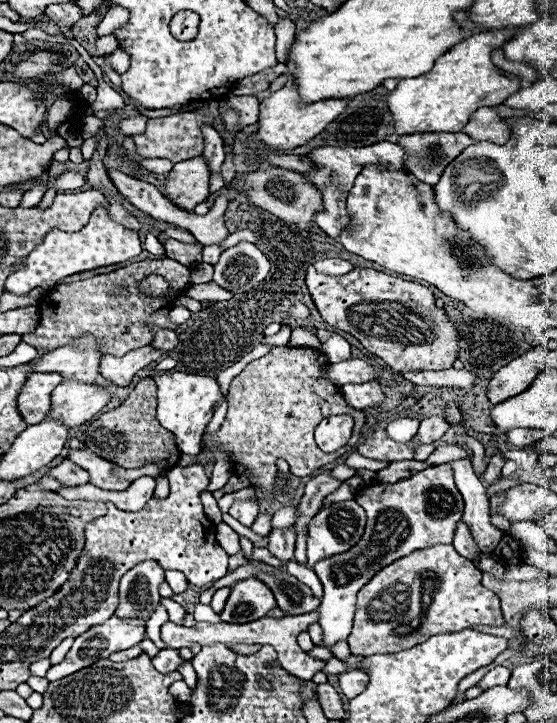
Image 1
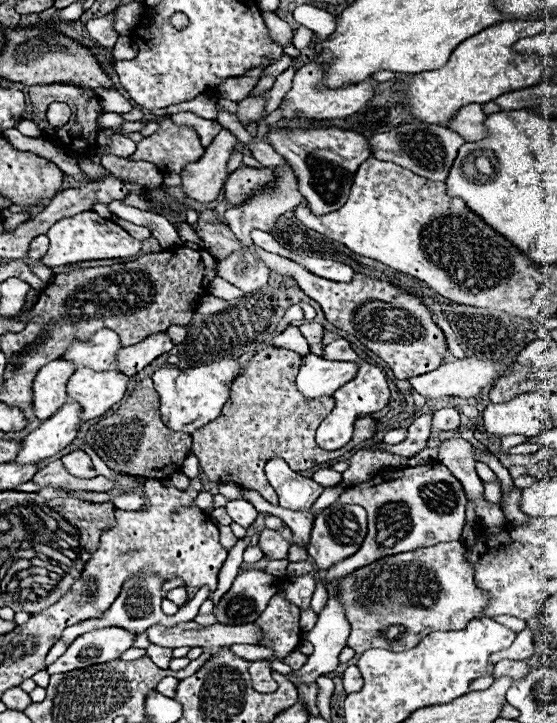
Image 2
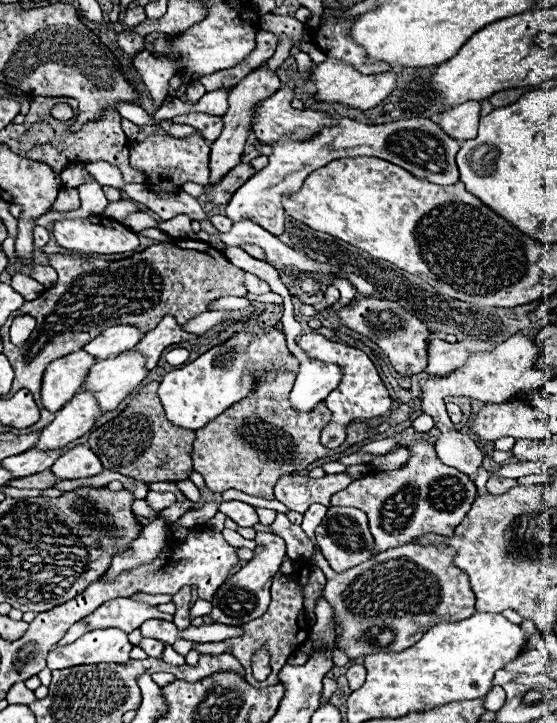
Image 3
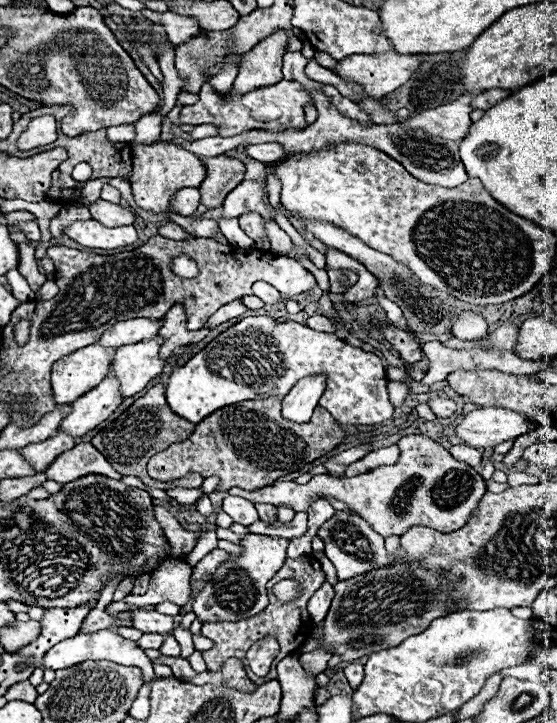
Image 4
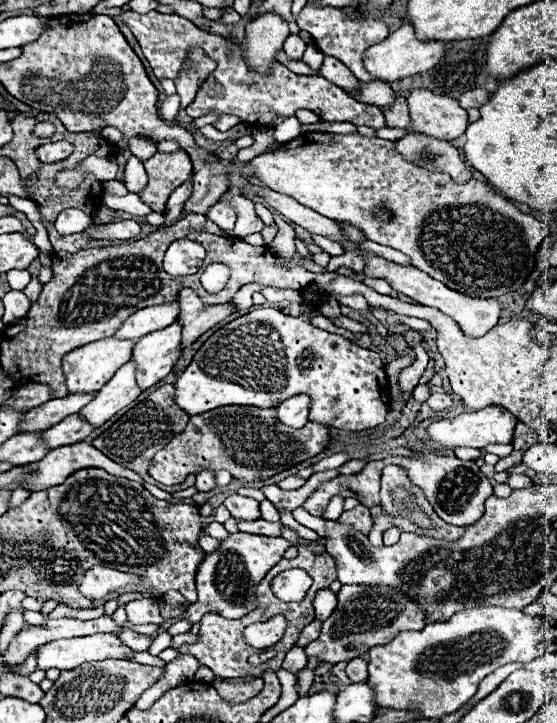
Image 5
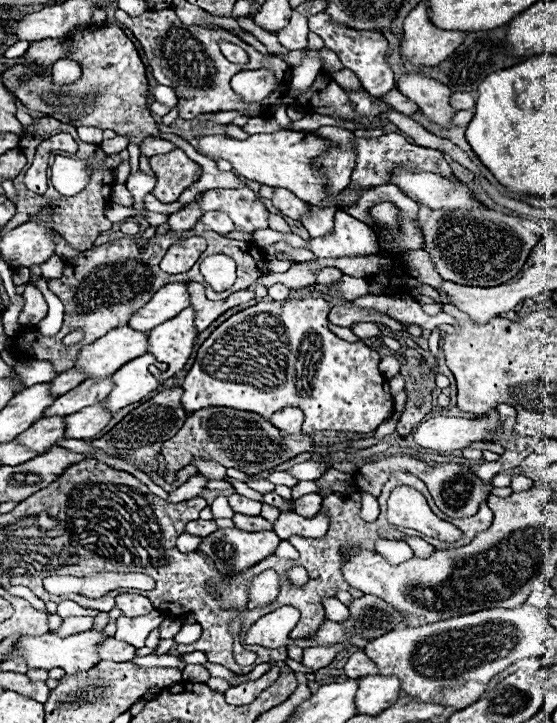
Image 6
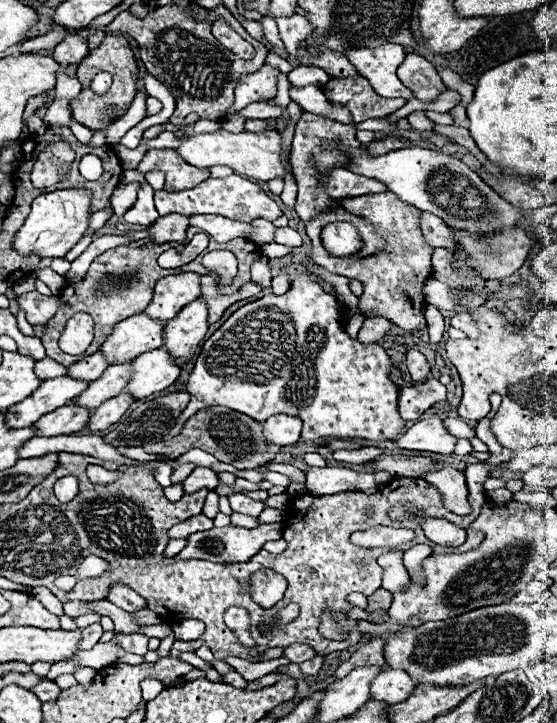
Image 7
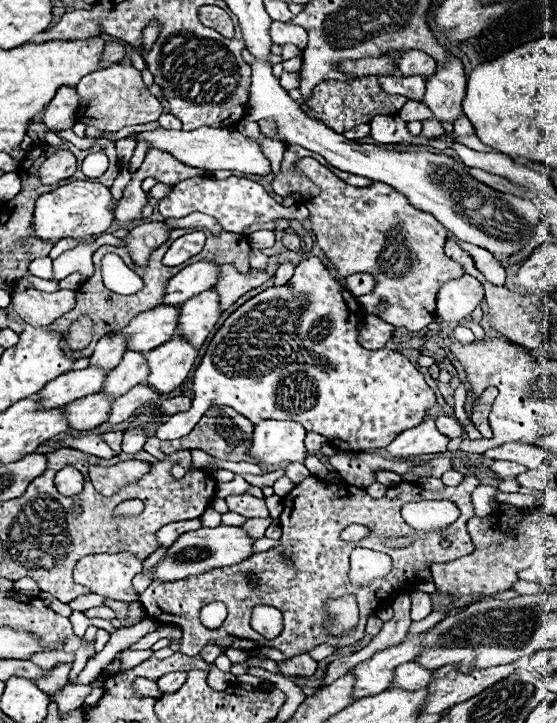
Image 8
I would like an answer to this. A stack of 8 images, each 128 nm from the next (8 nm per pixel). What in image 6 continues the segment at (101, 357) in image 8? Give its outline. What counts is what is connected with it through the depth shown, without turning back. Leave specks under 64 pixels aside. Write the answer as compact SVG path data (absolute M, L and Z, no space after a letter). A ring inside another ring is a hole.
M70 368L68 372L60 374L58 378L54 378L54 380L50 382L50 394L52 394L52 396L60 396L60 394L64 394L64 392L76 388L84 378L86 378L86 376L84 376L82 372Z

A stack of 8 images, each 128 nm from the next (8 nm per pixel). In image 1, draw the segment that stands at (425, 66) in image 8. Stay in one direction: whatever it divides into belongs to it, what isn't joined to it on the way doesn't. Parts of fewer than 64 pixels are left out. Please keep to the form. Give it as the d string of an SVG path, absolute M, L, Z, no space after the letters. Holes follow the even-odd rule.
M480 108L472 114L470 122L464 126L462 132L472 136L474 140L490 140L494 144L506 144L510 126L506 118L500 118L496 114L494 108Z

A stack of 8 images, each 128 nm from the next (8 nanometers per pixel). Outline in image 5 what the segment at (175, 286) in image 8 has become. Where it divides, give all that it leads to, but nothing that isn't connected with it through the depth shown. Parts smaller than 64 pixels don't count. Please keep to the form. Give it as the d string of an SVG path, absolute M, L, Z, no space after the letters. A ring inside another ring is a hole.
M178 302L150 306L144 310L134 312L116 332L114 338L120 340L136 340L144 334L150 334L152 330L162 330L164 326L170 326L178 318Z

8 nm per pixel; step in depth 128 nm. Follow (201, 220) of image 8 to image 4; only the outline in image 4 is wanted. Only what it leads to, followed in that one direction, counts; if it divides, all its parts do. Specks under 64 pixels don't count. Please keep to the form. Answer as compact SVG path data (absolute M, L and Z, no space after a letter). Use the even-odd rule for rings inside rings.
M267 179L262 181L244 180L244 186L236 186L222 204L222 218L240 218L240 214L256 212L264 220L272 220L270 206L264 204Z

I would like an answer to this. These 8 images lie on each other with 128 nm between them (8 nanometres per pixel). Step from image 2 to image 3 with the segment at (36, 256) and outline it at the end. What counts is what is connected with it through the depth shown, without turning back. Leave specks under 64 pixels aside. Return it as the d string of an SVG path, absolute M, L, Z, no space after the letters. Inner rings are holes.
M36 226L34 228L34 250L42 250L48 240L50 240L50 232L42 226Z

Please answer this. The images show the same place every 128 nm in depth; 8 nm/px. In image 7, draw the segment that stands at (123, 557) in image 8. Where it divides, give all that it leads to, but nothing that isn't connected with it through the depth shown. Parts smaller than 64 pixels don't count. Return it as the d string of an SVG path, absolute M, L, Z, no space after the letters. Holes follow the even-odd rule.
M88 556L80 564L76 578L96 578L106 570L108 570L108 562L104 562L102 558L96 558L96 556ZM116 584L116 586L110 590L108 600L110 600L112 604L120 606L120 608L126 610L126 612L138 612L138 610L148 608L148 602L146 602L142 596L138 596L132 588L122 586L122 584Z

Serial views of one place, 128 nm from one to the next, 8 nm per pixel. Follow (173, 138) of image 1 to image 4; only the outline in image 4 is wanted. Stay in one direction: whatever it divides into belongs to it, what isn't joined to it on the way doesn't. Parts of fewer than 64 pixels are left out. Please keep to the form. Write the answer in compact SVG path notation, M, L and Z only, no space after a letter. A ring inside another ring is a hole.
M160 140L150 144L148 150L144 150L144 154L138 154L138 144L132 146L132 196L134 202L148 212L170 212L170 198L182 190L182 188L190 188L190 186L200 186L206 178L206 168L202 164L202 160L194 154L188 152L186 148L172 144L168 140Z

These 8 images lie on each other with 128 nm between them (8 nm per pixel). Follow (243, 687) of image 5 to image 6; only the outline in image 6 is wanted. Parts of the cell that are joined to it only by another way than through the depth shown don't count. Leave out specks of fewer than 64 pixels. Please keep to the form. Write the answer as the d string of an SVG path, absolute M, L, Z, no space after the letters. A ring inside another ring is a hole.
M272 668L270 672L266 672L260 680L256 682L248 682L248 684L240 684L240 686L231 687L224 693L225 700L232 706L244 706L250 704L260 692L264 692L268 686L272 686L278 680L278 668Z

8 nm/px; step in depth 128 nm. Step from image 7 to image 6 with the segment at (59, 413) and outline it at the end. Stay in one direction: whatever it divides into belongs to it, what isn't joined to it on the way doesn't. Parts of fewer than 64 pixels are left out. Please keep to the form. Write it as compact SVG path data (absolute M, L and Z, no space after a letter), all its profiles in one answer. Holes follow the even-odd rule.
M52 416L52 418L40 418L36 424L32 424L28 430L24 430L20 436L16 436L16 442L36 454L44 454L60 438L64 438L64 418Z

